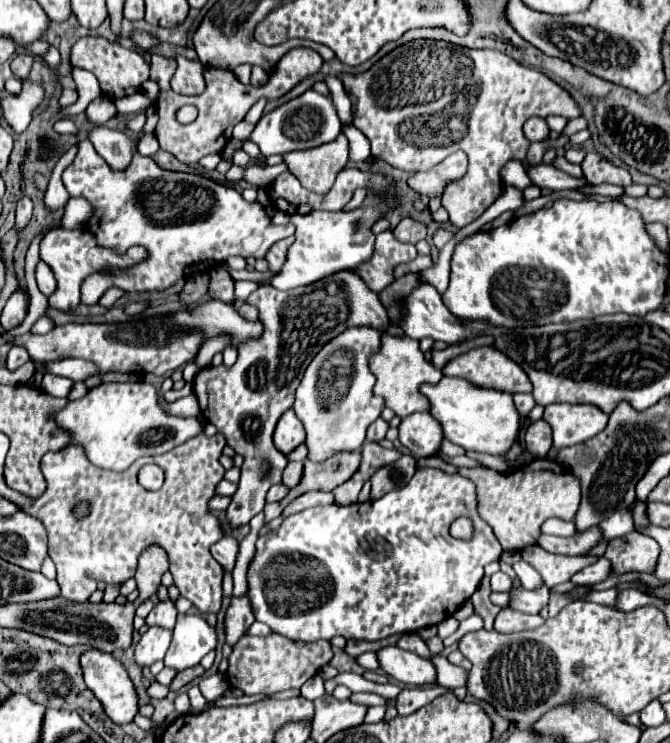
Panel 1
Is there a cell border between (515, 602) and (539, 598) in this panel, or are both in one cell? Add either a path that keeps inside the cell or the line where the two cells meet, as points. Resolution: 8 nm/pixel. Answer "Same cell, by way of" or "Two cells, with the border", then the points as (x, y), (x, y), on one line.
Same cell, by way of (527, 598)

